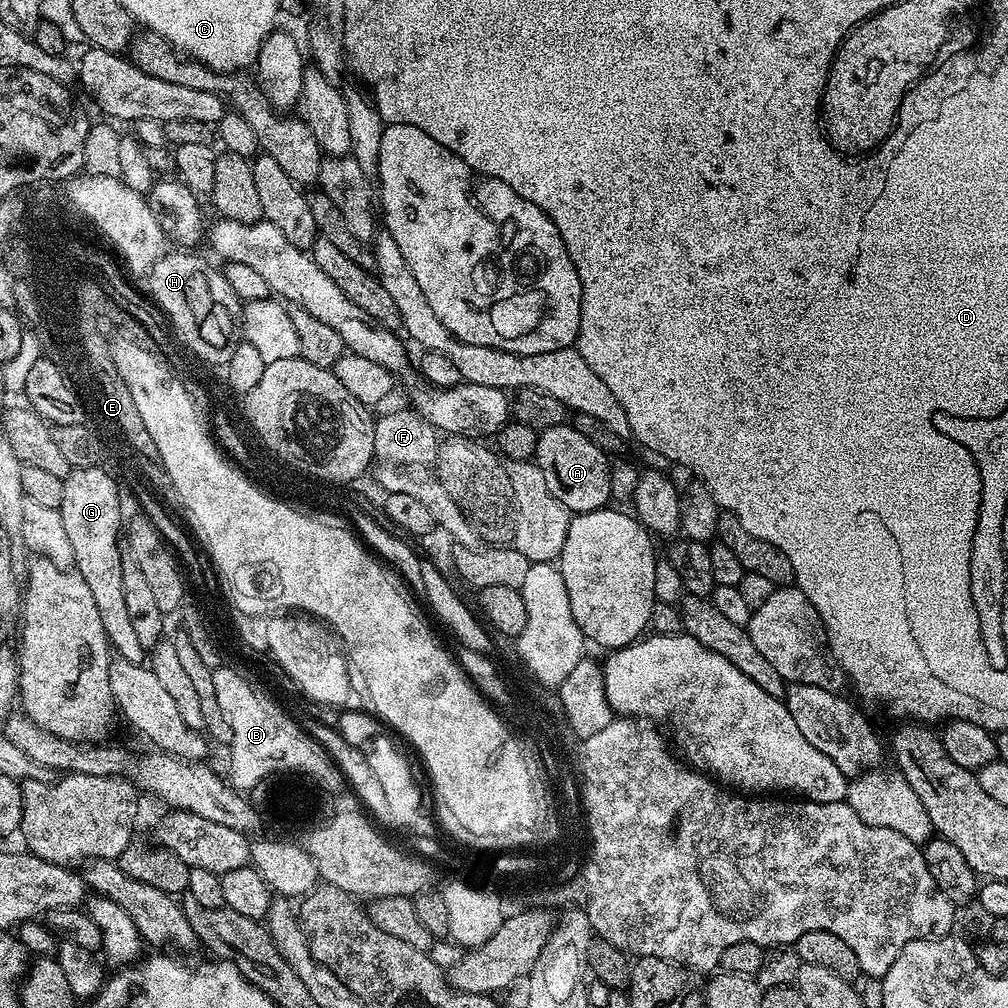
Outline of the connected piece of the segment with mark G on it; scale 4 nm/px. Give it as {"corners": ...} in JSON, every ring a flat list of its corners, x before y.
{"corners":[[103,467,95,468,74,468,66,479,64,479,64,489,62,490,62,506,60,517,62,526,66,526,66,534,70,537,70,546,74,549,74,558,76,563,74,571,79,574,90,586,90,595,98,605,98,614,102,618,102,630,106,630,111,651,117,657,135,664,144,664,146,660,146,650,142,646,141,640,137,637,134,626,130,622,128,611,126,611,126,598,122,591,122,570,124,569,125,557,120,557,120,548,122,552,122,520,120,524,120,490,121,485,117,477,112,476]]}

